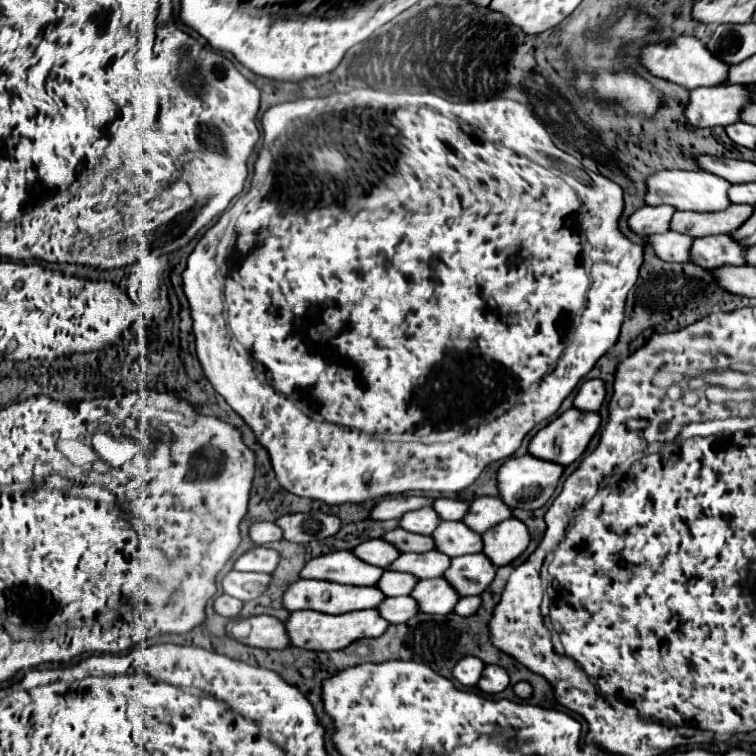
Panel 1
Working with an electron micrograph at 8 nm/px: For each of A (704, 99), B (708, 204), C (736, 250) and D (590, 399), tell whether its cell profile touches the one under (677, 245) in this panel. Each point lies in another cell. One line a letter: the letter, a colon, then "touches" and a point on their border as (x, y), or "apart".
A: apart
B: apart
C: touches (689, 250)
D: apart

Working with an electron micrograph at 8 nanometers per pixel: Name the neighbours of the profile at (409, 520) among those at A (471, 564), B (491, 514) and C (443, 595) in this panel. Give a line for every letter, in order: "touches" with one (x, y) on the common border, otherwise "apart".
A: apart
B: apart
C: apart

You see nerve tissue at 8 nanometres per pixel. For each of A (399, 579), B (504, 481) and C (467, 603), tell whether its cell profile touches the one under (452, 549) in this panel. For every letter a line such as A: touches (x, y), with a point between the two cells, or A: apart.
A: apart
B: apart
C: apart

